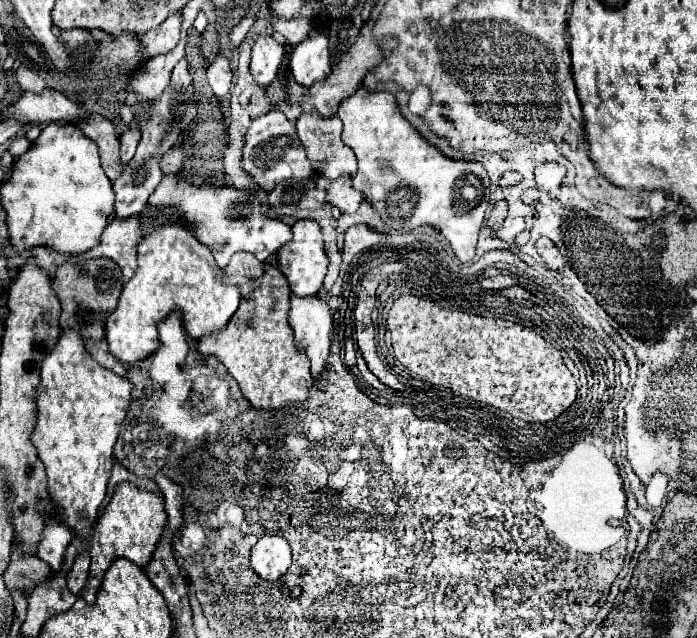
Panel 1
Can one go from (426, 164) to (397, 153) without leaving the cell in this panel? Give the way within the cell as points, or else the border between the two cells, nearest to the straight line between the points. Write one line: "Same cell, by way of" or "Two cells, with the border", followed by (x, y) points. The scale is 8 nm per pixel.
Same cell, by way of (409, 171)

